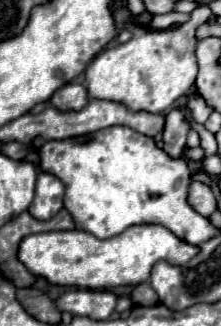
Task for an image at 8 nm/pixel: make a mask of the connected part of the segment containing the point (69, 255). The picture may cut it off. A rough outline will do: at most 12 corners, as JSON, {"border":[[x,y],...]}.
{"border":[[163,226],[99,240],[29,234],[17,258],[51,284],[105,290],[179,266],[197,246]]}

